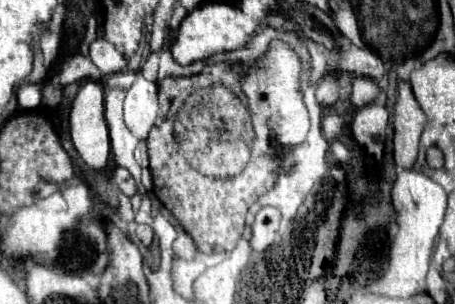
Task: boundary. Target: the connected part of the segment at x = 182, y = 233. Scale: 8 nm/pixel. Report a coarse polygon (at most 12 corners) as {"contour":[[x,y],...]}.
{"contour":[[181,226],[177,231],[175,255],[181,259],[193,259],[193,239]]}

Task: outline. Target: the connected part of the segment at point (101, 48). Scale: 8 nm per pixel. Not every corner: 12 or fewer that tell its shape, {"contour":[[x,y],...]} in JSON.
{"contour":[[107,39],[89,45],[89,57],[103,73],[127,65]]}

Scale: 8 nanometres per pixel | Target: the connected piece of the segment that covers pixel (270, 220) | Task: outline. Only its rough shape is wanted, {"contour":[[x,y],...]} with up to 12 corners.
{"contour":[[263,207],[251,225],[253,251],[265,251],[275,243],[281,213]]}

